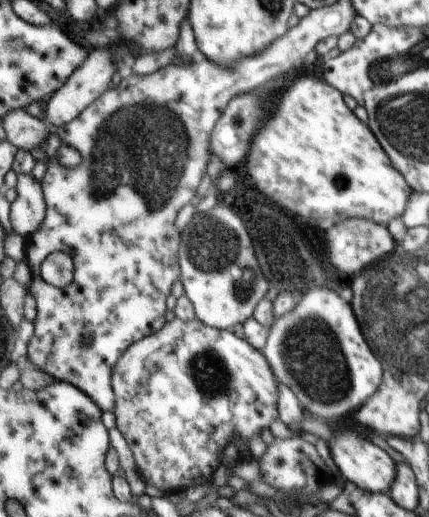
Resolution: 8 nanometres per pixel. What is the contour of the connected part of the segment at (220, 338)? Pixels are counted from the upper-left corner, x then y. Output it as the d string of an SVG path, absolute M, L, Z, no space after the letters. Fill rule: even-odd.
M176 317L166 323L161 330L131 345L124 356L117 361L112 383L114 384L116 394L116 409L113 411L116 420L115 426L123 434L129 448L131 448L139 472L143 472L141 478L147 480L145 484L154 486L161 490L163 494L171 492L171 490L177 490L177 488L197 488L197 486L207 484L207 482L210 483L215 470L222 463L221 456L225 446L229 446L233 442L233 438L236 440L235 446L238 452L243 456L243 452L248 450L247 440L249 438L259 434L259 430L271 426L275 422L275 418L279 418L282 421L279 409L280 392L278 391L278 378L274 375L268 363L268 358L264 353L257 350L247 339L235 336L233 331L217 329L206 325L204 322L201 322L201 319L197 318L184 321Z

